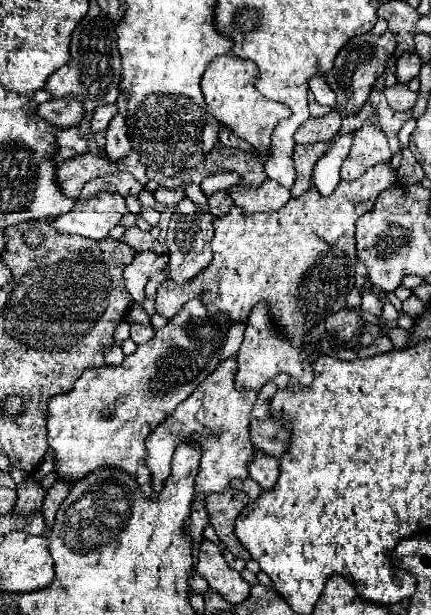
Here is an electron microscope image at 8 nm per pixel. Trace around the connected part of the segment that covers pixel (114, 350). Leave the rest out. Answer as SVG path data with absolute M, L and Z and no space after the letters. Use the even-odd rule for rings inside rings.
M114 345L112 348L107 348L104 352L105 361L110 365L120 365L124 360L125 355L122 348L118 345Z

